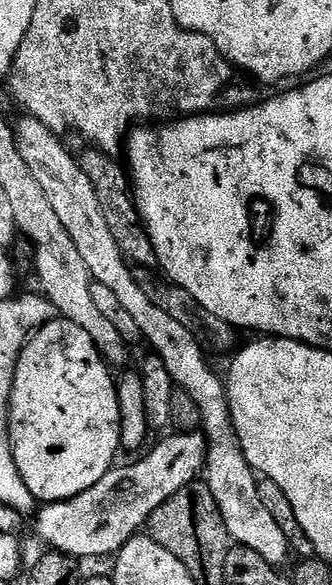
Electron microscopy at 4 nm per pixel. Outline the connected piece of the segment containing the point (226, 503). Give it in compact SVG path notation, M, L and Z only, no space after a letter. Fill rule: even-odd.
M22 118L16 124L16 139L20 158L28 162L28 170L32 170L32 178L40 182L44 195L52 210L60 218L64 230L68 230L68 238L76 242L76 251L84 258L84 266L88 266L91 281L99 289L103 288L124 311L130 315L138 332L151 344L153 355L158 356L168 366L168 374L172 374L175 389L184 391L200 410L202 419L201 431L206 438L206 467L204 483L212 490L212 498L216 498L216 506L220 506L220 514L224 518L224 526L228 530L231 541L239 548L256 550L264 562L282 566L292 556L288 538L280 530L268 509L260 502L257 494L259 477L250 463L244 458L242 447L238 444L238 435L234 433L234 423L230 417L230 397L227 385L210 369L202 348L198 345L195 333L185 328L172 314L164 314L150 301L146 291L142 289L139 277L134 277L135 269L131 267L120 246L116 246L116 238L112 238L112 230L100 214L100 202L96 198L96 190L88 174L84 174L81 163L61 144L59 133L45 128L37 120Z

